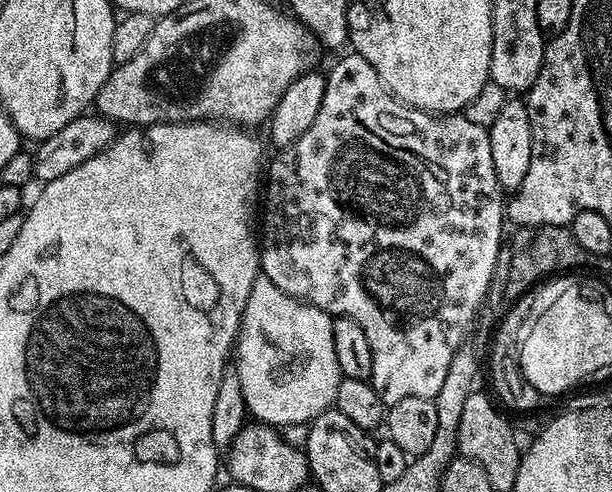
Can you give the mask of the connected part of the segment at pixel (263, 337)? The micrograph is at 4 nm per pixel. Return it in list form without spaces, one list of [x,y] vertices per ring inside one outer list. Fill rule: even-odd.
[[[262,274],[250,286],[250,298],[246,298],[244,313],[240,316],[240,335],[236,338],[234,367],[238,382],[242,382],[242,398],[246,398],[248,415],[253,421],[271,424],[283,430],[292,424],[311,424],[318,414],[328,411],[336,403],[338,386],[342,379],[338,366],[338,354],[334,354],[333,317],[308,304],[305,300],[278,290],[270,278]]]

